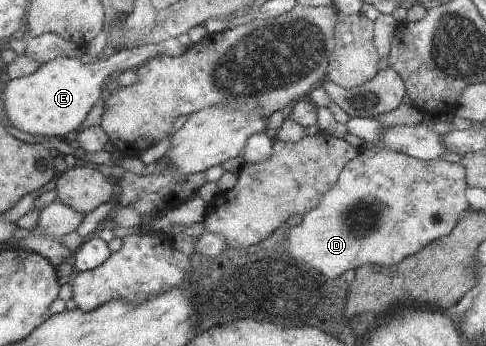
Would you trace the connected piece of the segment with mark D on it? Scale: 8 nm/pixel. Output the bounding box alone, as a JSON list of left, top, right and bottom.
[284,146,469,279]

